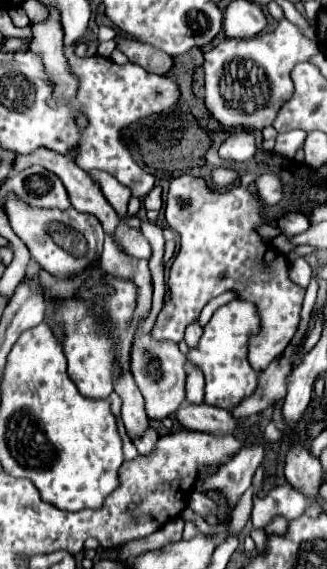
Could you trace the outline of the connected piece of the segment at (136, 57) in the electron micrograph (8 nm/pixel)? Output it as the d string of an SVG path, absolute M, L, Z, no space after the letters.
M121 40L121 42L117 42L117 48L123 50L133 64L137 64L149 72L155 72L155 74L167 74L173 66L173 58L169 54L153 48L151 44L143 44L137 40Z

